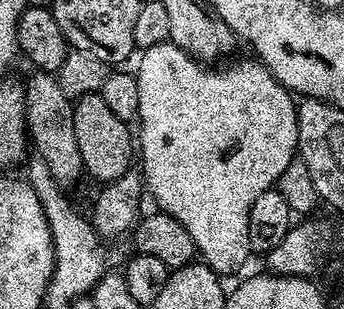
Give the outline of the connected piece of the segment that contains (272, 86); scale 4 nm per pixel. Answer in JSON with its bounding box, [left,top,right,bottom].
[136,43,298,278]

